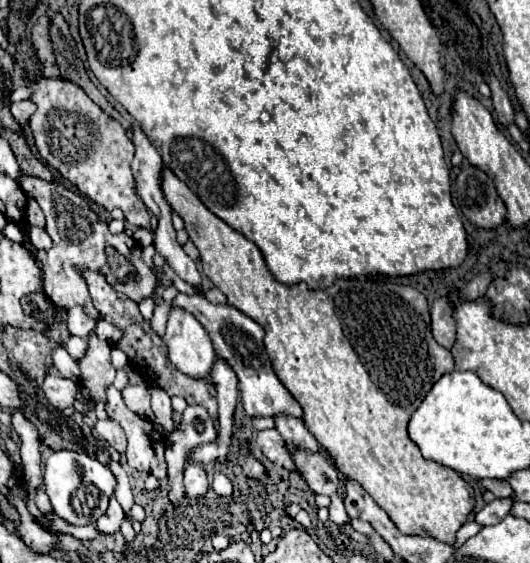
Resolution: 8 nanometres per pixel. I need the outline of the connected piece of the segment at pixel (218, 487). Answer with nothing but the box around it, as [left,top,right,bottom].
[212,473,233,497]

